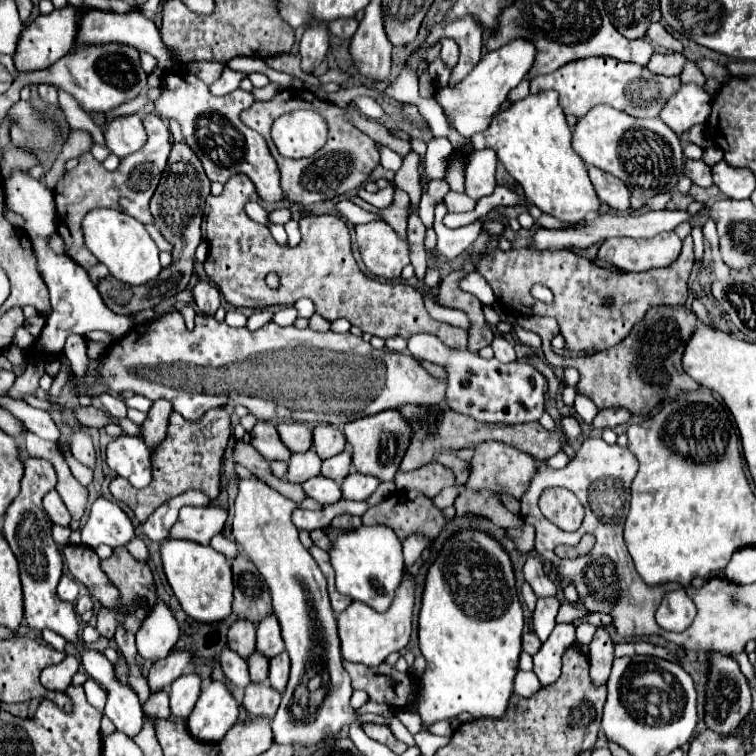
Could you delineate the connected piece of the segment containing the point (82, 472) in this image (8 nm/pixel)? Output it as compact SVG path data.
M66 450L62 452L62 455L65 457L71 473L78 482L84 487L89 486L93 481L93 470L78 462L73 455Z

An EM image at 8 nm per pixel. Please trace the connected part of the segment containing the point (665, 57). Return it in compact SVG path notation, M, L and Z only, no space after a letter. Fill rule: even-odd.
M654 53L646 67L660 75L680 75L684 63L686 59L680 53Z

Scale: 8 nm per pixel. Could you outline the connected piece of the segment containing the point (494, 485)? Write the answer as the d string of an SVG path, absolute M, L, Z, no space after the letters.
M484 441L474 445L474 457L470 461L470 477L466 481L466 487L472 491L482 489L504 491L518 499L528 489L528 483L534 473L536 473L536 461L530 455L500 441Z

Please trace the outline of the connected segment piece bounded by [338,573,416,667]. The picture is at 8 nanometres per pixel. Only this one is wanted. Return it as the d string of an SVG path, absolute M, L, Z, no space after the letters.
M404 573L396 599L386 613L376 613L372 607L354 601L346 611L338 615L338 635L342 645L342 657L352 663L362 663L366 667L378 667L390 653L402 651L412 633L412 613L414 613L414 589L416 579L412 573Z

